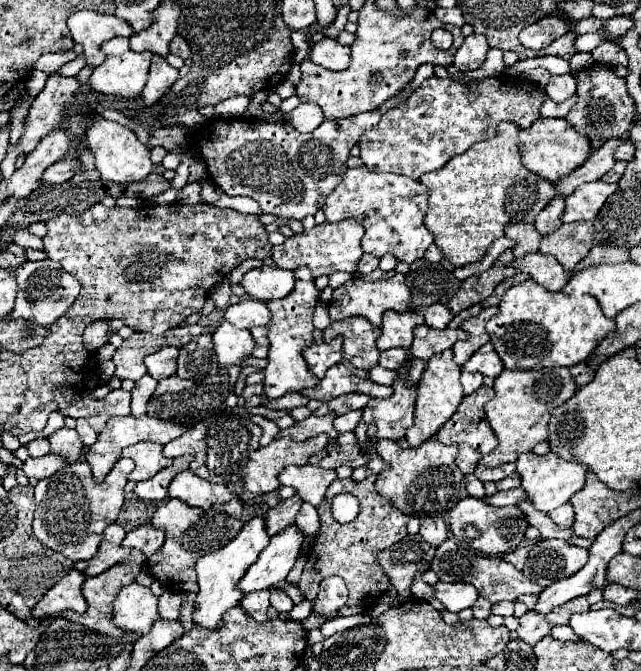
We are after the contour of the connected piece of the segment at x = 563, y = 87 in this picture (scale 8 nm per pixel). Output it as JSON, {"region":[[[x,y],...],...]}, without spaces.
{"region":[[[563,74],[563,76],[551,76],[549,84],[545,86],[547,96],[553,102],[565,102],[577,88],[577,82],[573,80],[571,74]]]}

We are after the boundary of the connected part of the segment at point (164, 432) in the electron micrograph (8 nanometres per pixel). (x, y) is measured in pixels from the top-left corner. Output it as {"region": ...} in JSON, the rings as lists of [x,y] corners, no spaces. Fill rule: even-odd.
{"region":[[[127,416],[127,418],[113,418],[113,420],[107,420],[107,426],[99,432],[97,436],[97,442],[89,446],[89,452],[85,454],[85,462],[89,462],[91,466],[91,472],[93,472],[93,478],[97,484],[103,482],[103,478],[109,474],[109,470],[115,466],[115,462],[121,458],[121,450],[125,446],[131,446],[131,444],[137,444],[137,442],[157,442],[157,444],[167,444],[175,438],[179,438],[183,432],[185,432],[187,426],[179,426],[179,424],[169,424],[165,420],[159,420],[159,418],[153,418],[153,416],[141,416],[141,418],[135,418],[135,416]]]}

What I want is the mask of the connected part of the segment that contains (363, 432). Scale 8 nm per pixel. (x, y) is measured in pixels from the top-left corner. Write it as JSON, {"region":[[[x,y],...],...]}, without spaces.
{"region":[[[409,362],[401,364],[401,368],[397,368],[397,384],[393,384],[393,396],[391,398],[371,398],[367,402],[367,406],[363,408],[363,418],[359,422],[359,426],[355,428],[355,434],[357,434],[357,440],[359,440],[359,446],[363,448],[363,452],[369,454],[369,464],[367,466],[361,466],[361,468],[355,468],[351,478],[353,480],[363,480],[371,474],[379,474],[387,468],[387,464],[377,456],[375,452],[375,446],[381,438],[389,438],[389,440],[401,440],[407,432],[407,428],[413,426],[413,410],[415,410],[415,398],[417,398],[417,388],[409,388],[409,384],[405,384],[405,372],[409,372]]]}

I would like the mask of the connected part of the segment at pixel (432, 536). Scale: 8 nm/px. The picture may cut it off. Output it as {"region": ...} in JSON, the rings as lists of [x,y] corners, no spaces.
{"region":[[[429,516],[429,518],[423,518],[421,520],[421,532],[419,532],[431,546],[439,546],[441,542],[447,540],[449,536],[449,530],[447,530],[447,524],[443,522],[441,516]]]}

